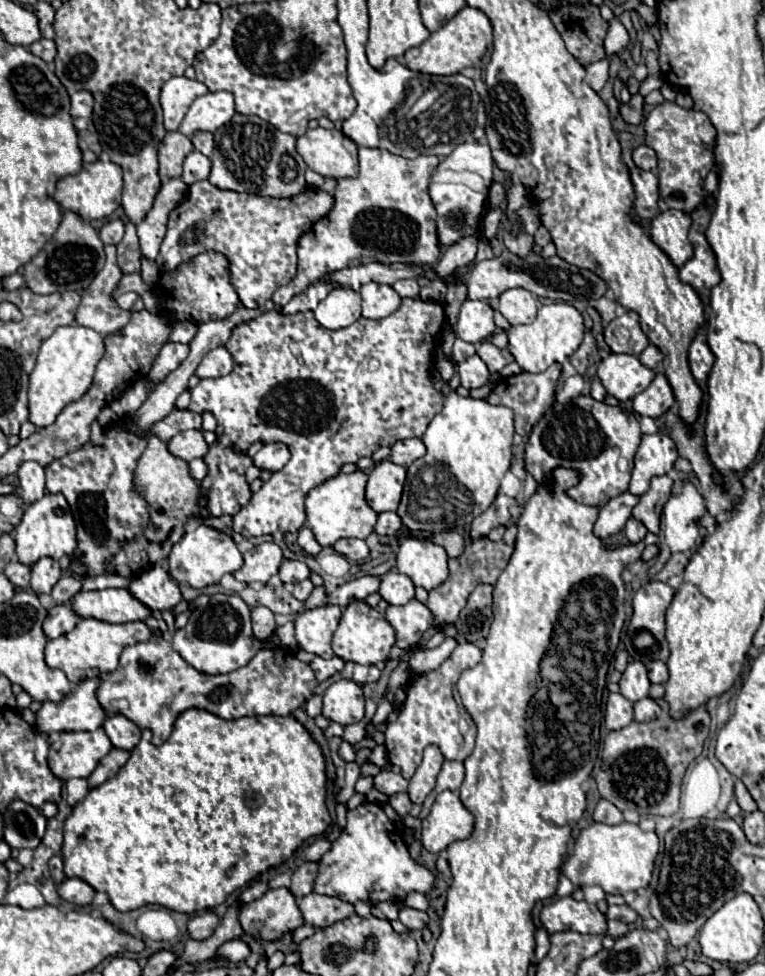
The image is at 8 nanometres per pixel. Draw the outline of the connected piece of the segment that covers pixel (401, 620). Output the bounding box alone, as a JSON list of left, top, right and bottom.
[385,599,435,649]

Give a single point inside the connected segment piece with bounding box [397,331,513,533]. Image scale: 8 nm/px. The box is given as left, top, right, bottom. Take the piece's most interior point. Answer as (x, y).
(468, 442)

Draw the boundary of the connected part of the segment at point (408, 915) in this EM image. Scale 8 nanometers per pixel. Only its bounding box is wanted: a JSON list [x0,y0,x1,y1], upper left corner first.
[399,907,429,929]

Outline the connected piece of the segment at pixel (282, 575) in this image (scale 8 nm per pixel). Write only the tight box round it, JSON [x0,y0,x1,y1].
[279,559,309,583]

